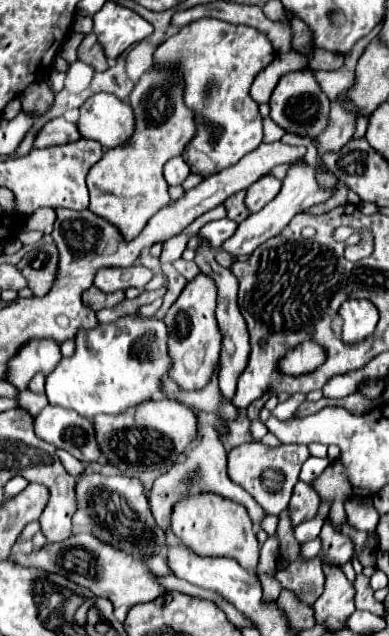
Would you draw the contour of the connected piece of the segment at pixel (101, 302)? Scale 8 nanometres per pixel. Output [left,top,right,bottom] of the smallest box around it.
[82,286,126,310]

